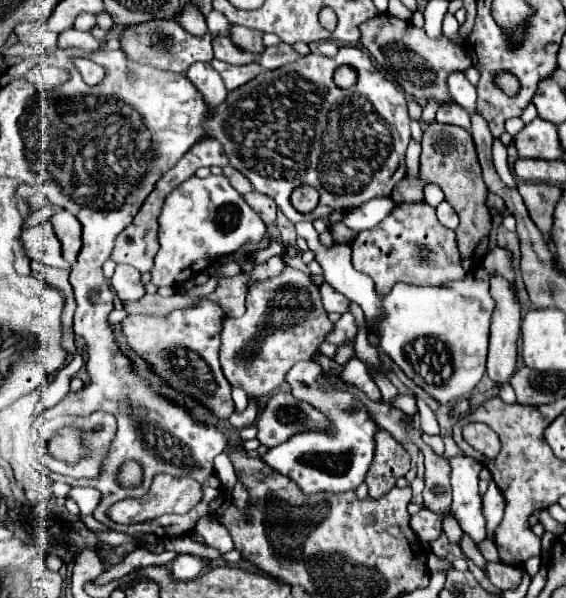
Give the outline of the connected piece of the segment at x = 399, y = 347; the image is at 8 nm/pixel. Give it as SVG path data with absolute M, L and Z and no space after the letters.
M297 223L297 235L307 239L309 249L315 253L315 261L323 269L325 281L343 293L347 299L361 305L365 319L383 315L377 325L377 335L381 337L379 347L411 377L421 389L433 395L441 403L453 403L457 397L467 395L485 375L485 359L488 355L489 319L495 301L489 297L489 277L493 271L515 279L511 271L511 253L507 249L495 247L483 259L483 265L469 271L463 281L449 281L441 287L415 287L397 283L389 295L377 297L373 281L363 273L355 271L351 265L349 243L323 245L311 223Z

